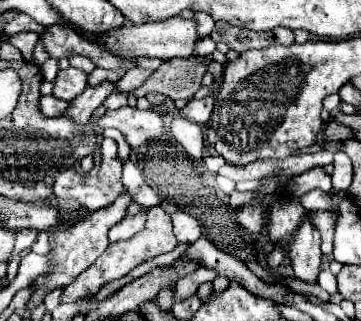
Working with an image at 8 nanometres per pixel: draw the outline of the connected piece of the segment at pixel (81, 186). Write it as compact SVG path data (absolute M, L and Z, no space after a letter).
M103 138L103 162L111 162L111 166L101 166L93 178L77 178L75 168L61 172L53 194L63 200L77 200L89 210L109 206L126 192L121 179L123 165L117 158L117 142L113 138Z

